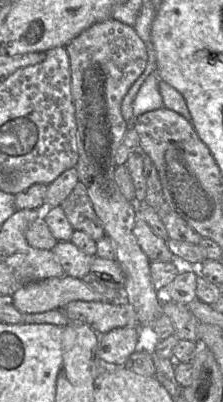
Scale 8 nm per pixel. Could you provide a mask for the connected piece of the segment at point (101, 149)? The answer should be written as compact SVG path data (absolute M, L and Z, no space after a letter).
M113 18L93 24L65 48L70 62L71 93L77 124L78 179L86 187L105 234L115 246L116 261L125 274L124 300L136 311L141 326L151 326L162 314L163 294L153 286L151 261L134 235L137 206L123 196L114 177L117 168L115 154L131 127L123 118L122 100L146 68L147 48L132 26Z

